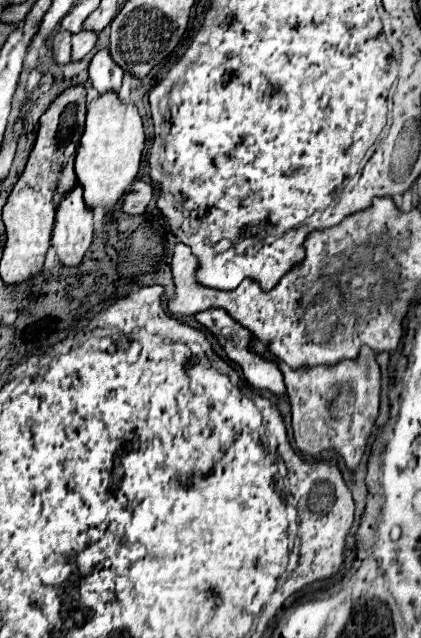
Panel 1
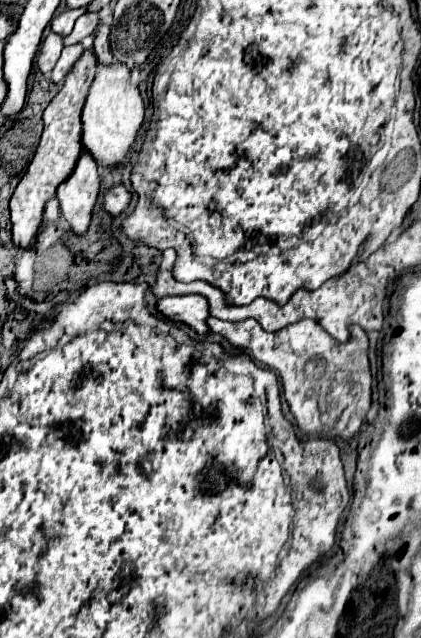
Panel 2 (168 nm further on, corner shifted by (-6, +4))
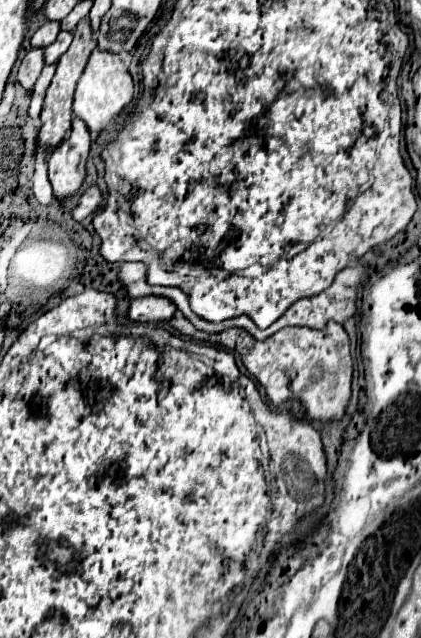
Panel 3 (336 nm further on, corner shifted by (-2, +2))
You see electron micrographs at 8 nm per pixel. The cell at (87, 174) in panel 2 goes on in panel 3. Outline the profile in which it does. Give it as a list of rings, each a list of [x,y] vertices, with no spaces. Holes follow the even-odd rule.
[[[72,119],[72,133],[52,149],[48,157],[48,175],[58,199],[76,193],[84,181],[84,163],[90,151],[90,133],[82,119]]]

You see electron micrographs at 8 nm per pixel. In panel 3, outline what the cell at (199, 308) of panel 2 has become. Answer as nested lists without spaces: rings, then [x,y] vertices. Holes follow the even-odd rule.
[[[148,295],[142,299],[132,299],[128,307],[128,319],[134,323],[168,323],[176,307],[170,305],[164,297]]]

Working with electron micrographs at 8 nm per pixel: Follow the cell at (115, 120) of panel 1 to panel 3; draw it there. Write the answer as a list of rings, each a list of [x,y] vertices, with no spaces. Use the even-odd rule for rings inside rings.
[[[94,49],[82,77],[78,79],[76,91],[74,91],[74,105],[72,111],[78,119],[86,121],[92,135],[96,135],[102,127],[106,127],[130,101],[134,95],[132,77],[128,73],[128,67],[122,63],[122,59],[110,51]]]

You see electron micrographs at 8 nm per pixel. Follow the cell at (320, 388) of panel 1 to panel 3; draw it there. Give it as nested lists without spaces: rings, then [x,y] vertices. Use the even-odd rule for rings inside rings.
[[[176,311],[176,315],[170,319],[170,325],[174,329],[178,329],[182,335],[188,335],[196,341],[204,341],[204,343],[212,343],[212,345],[222,345],[224,349],[228,351],[236,351],[242,359],[242,363],[246,365],[246,369],[250,371],[252,377],[256,377],[260,381],[260,385],[266,389],[270,401],[274,405],[280,405],[282,401],[286,399],[298,399],[304,407],[306,407],[306,413],[312,417],[312,419],[342,419],[344,417],[344,409],[348,405],[348,399],[350,399],[350,381],[352,381],[352,355],[350,355],[350,341],[348,341],[348,335],[346,331],[342,329],[340,323],[336,321],[328,321],[324,329],[310,329],[310,327],[286,327],[286,329],[280,329],[276,335],[268,337],[266,341],[254,341],[244,329],[230,329],[230,331],[224,331],[224,333],[218,333],[218,335],[208,335],[208,333],[202,333],[198,329],[194,329],[190,325],[190,321],[186,321],[182,317],[180,311]],[[288,371],[296,371],[296,377],[294,381],[290,381],[286,385],[286,373]]]

